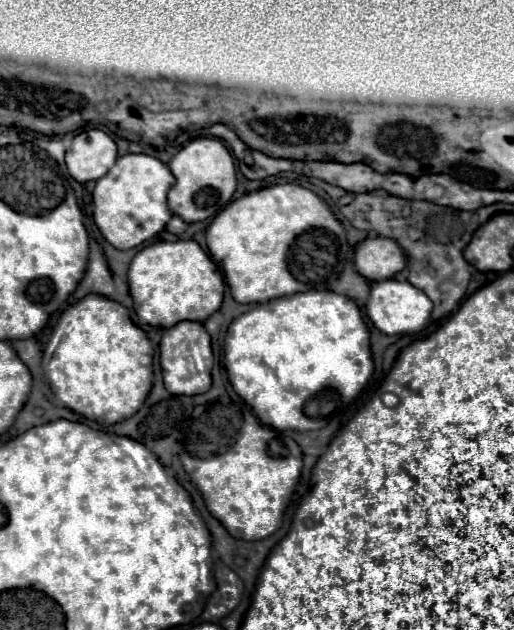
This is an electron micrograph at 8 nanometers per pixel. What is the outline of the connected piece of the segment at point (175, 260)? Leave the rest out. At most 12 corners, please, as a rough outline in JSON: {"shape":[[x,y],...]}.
{"shape":[[195,240],[137,252],[138,324],[169,328],[219,310],[223,274]]}

